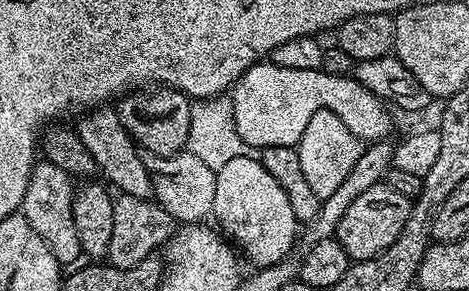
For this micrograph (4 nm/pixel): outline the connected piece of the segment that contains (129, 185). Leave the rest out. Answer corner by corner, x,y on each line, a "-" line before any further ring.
98,106
86,111
78,120
81,121
75,124
75,131
79,138
83,138
83,146
87,146
91,158
95,158
98,173
102,177
105,175
104,179
114,189
117,187
118,193
144,200
150,199
153,196
153,178
145,168
145,156
142,149
133,143
133,137
123,126
116,107

